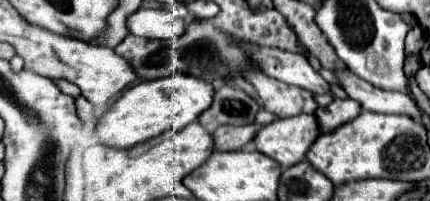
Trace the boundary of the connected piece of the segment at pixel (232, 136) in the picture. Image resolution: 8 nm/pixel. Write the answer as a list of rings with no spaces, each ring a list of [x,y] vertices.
[[[247,125],[247,127],[217,127],[213,131],[213,141],[215,141],[215,149],[223,149],[223,151],[237,151],[243,149],[245,145],[251,143],[255,131],[259,129],[259,125]]]

